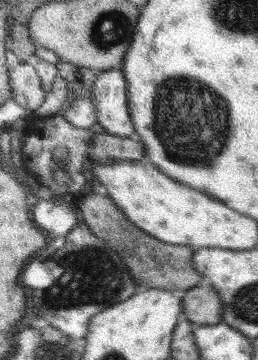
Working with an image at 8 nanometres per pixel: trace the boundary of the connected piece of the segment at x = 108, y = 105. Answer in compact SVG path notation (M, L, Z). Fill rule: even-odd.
M122 70L97 73L91 94L98 111L96 122L105 128L105 132L119 137L135 136L128 107L128 87Z

